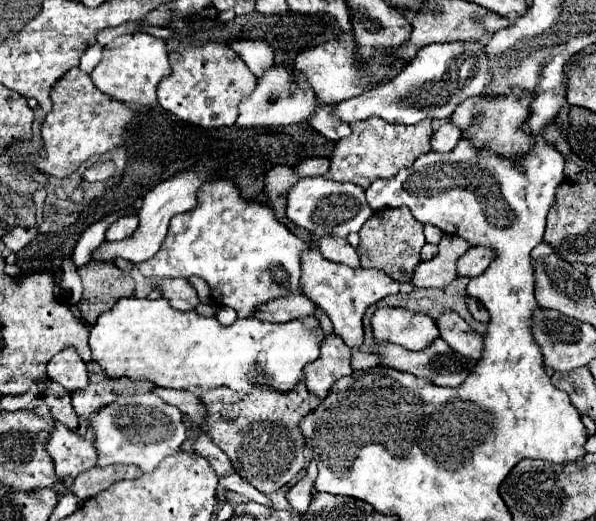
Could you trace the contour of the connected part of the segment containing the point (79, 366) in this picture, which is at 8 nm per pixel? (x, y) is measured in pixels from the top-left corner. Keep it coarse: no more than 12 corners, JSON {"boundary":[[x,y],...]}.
{"boundary":[[74,348],[46,366],[50,380],[66,392],[84,390],[88,372]]}

